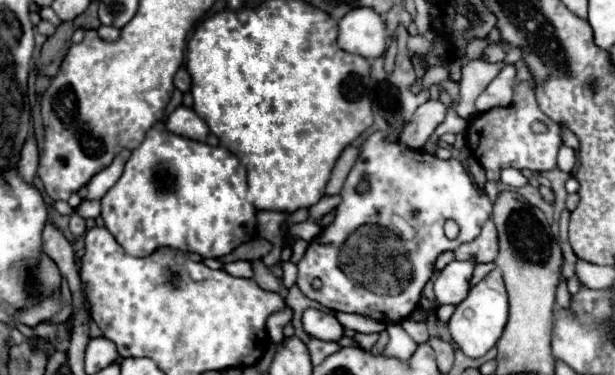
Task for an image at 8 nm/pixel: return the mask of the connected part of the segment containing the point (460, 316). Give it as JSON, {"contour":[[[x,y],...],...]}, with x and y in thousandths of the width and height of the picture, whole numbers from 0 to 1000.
{"contour":[[[803,717],[780,755],[774,755],[764,771],[761,792],[741,819],[738,840],[728,856],[728,877],[732,877],[738,915],[761,952],[784,952],[807,920],[807,909],[813,904],[813,893],[820,883],[823,856],[826,856],[826,787],[820,771],[813,717]]]}

